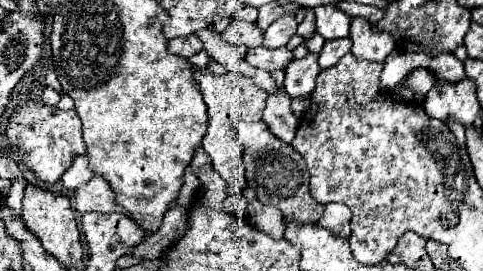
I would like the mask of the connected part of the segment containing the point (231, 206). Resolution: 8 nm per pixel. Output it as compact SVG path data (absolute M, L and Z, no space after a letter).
M240 193L240 195L228 195L226 199L224 199L224 209L228 211L228 213L232 213L232 215L240 215L240 213L244 213L244 209L246 209L246 199L244 199L244 195Z

